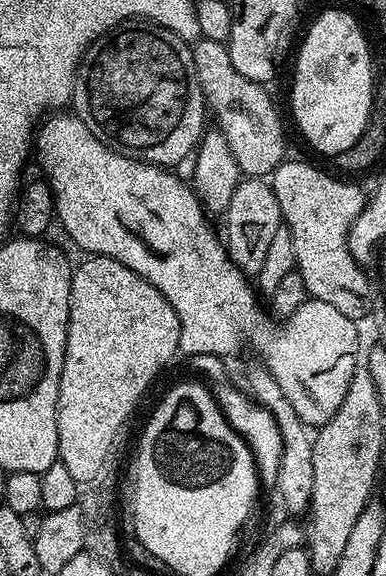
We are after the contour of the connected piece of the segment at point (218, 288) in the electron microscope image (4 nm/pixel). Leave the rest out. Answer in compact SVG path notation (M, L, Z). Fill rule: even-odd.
M54 113L51 114L49 117L43 118L41 120L40 126L37 128L36 131L36 159L38 155L38 163L42 166L42 171L44 174L45 182L50 184L50 192L54 195L54 213L57 219L57 222L60 224L62 222L62 227L64 230L70 234L70 239L72 242L75 243L76 246L79 247L80 250L86 251L82 253L89 253L90 255L103 255L104 257L112 257L116 261L120 261L120 265L128 265L128 269L132 269L132 273L136 273L140 277L144 277L144 281L148 281L148 285L152 285L156 288L156 290L161 293L164 298L168 301L168 305L172 305L172 309L176 313L176 317L180 321L180 341L178 342L178 349L179 352L184 356L185 354L187 357L193 357L196 355L217 355L219 357L227 357L226 355L234 355L237 353L238 350L241 349L242 346L251 347L252 350L255 351L256 354L259 355L259 360L264 361L264 365L268 370L272 373L272 377L276 380L277 384L280 385L281 391L284 393L284 397L288 397L288 401L292 404L292 409L296 409L297 415L300 417L300 421L304 421L306 423L307 428L310 429L317 429L322 426L323 423L329 421L330 418L334 416L336 413L336 409L340 409L340 401L344 401L344 393L348 393L348 381L352 381L352 377L354 376L355 371L359 370L360 363L358 363L358 327L359 324L355 322L353 319L349 319L348 317L344 317L344 313L340 313L337 309L332 309L332 305L328 305L324 301L320 301L319 299L311 299L307 298L306 303L304 305L300 305L300 309L296 309L296 313L292 313L292 317L288 320L285 320L281 325L279 325L267 312L264 310L262 312L262 307L258 304L258 299L260 300L259 292L256 290L255 284L251 282L248 276L239 269L230 259L230 255L226 252L223 240L220 238L219 232L218 235L216 232L213 231L212 228L206 224L206 218L208 218L207 212L204 210L201 203L198 202L198 197L194 193L193 186L189 182L186 183L182 179L177 179L174 176L175 172L173 170L158 167L154 163L146 163L142 159L135 159L132 155L123 155L120 151L115 151L114 148L109 147L108 145L104 145L95 137L92 133L92 129L88 129L88 125L84 125L84 121L80 121L78 116L73 113L67 113L67 115L62 115L66 113Z

